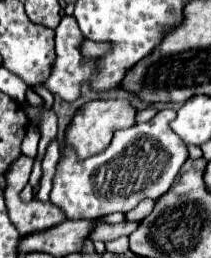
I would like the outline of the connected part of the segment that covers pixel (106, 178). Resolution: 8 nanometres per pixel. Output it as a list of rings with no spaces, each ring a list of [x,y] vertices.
[[[173,109],[159,111],[151,121],[119,129],[111,145],[89,159],[79,159],[65,145],[53,175],[49,201],[65,213],[65,219],[97,219],[109,213],[127,213],[143,199],[159,199],[175,183],[181,165],[187,161],[187,147],[175,137],[169,123],[175,119]]]

